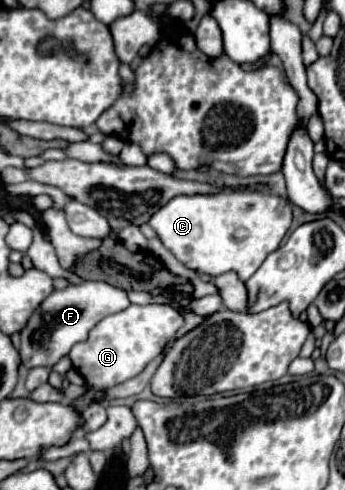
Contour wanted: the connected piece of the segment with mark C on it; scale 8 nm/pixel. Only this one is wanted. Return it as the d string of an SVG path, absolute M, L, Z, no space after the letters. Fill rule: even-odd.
M222 191L216 195L178 195L170 199L162 209L158 209L148 225L156 231L158 239L166 249L174 253L174 257L192 271L208 273L212 277L236 271L242 281L246 281L266 259L268 253L276 251L292 225L292 205L288 199L282 199L264 191Z

